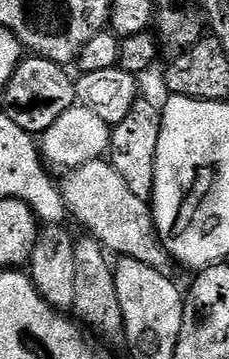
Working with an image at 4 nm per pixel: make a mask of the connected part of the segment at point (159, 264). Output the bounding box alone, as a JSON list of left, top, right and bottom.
[62,158,169,269]

